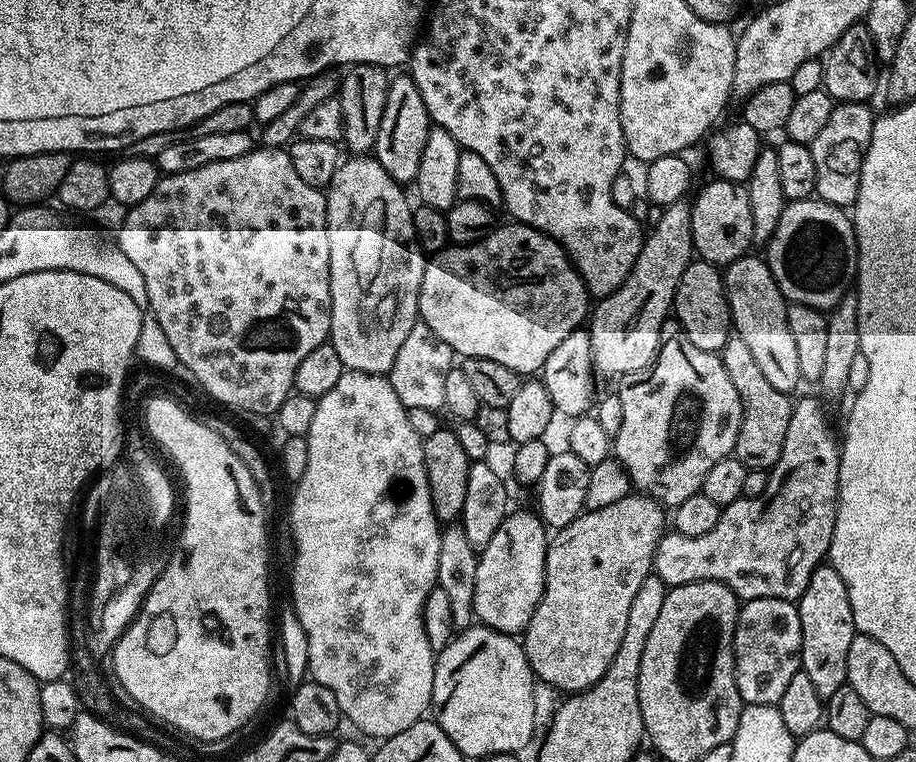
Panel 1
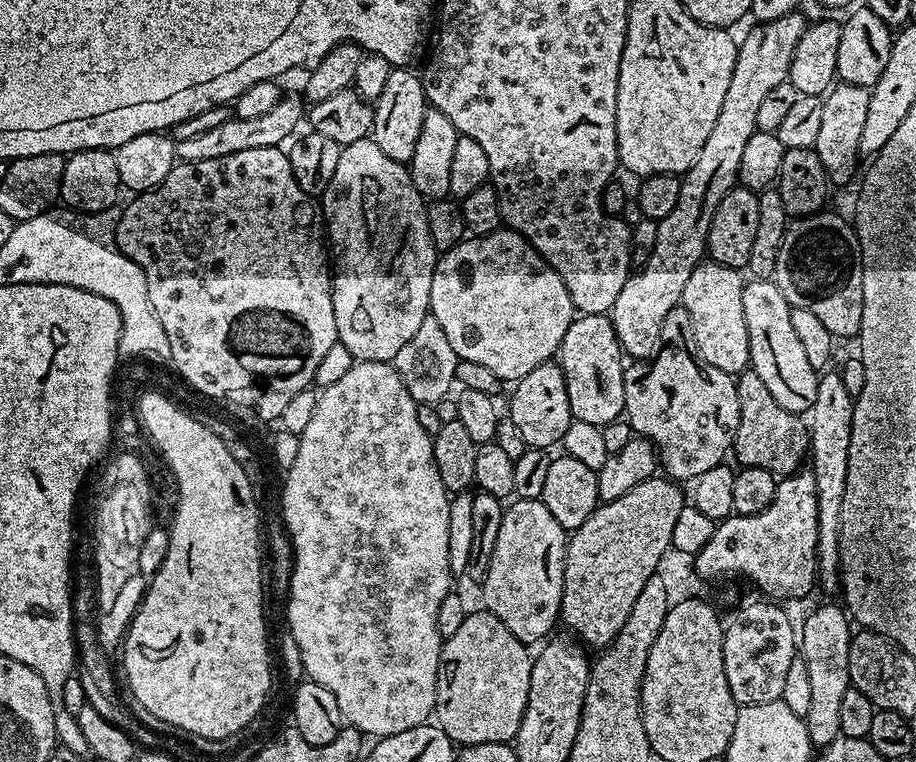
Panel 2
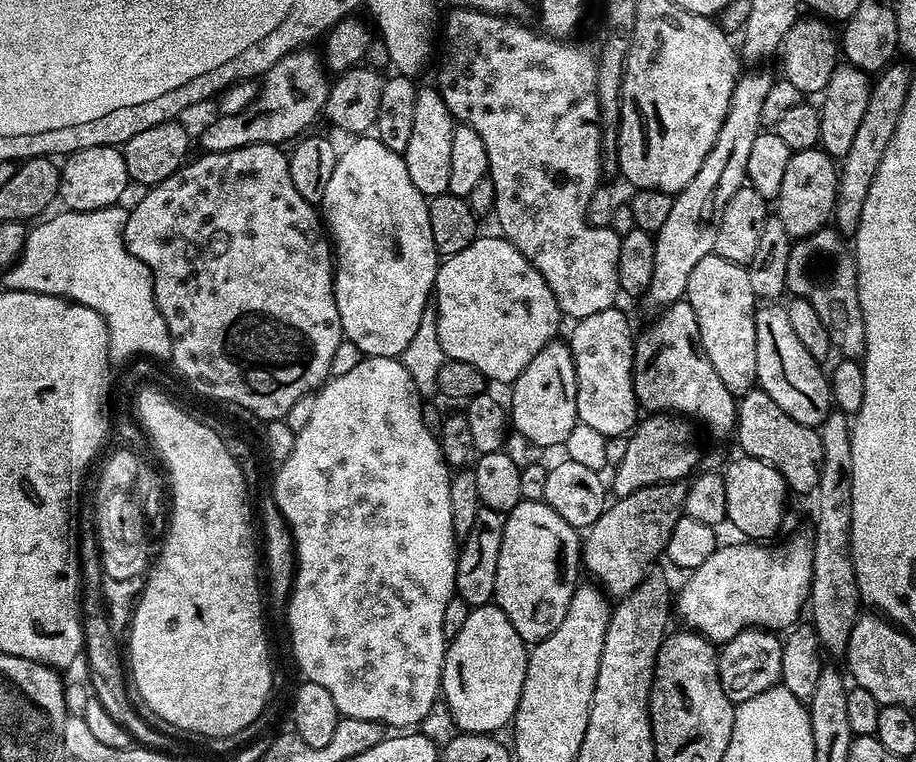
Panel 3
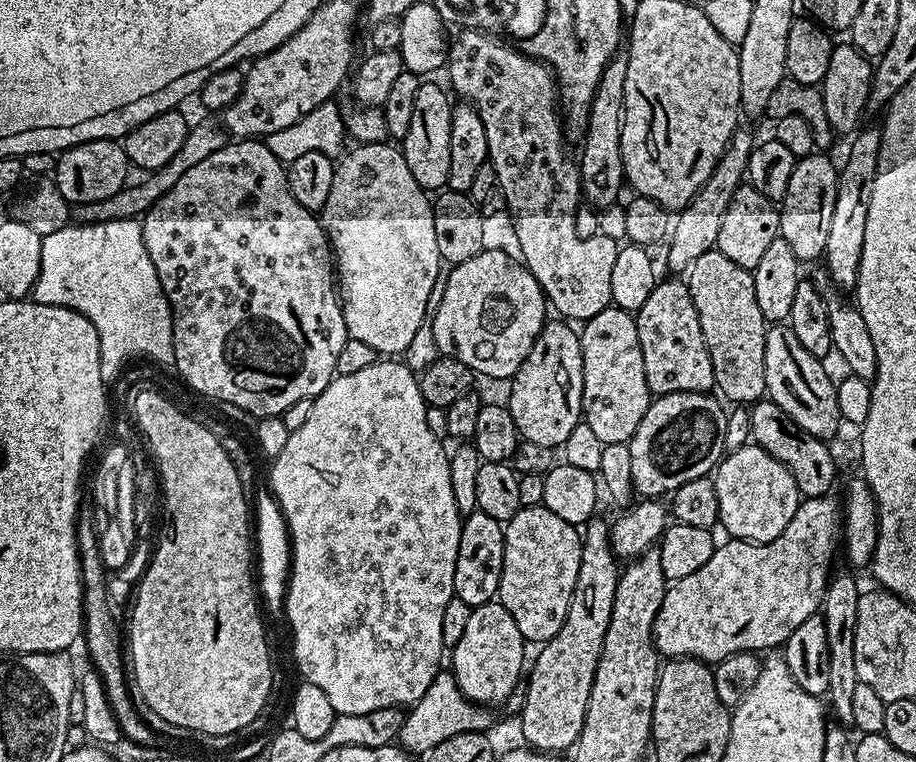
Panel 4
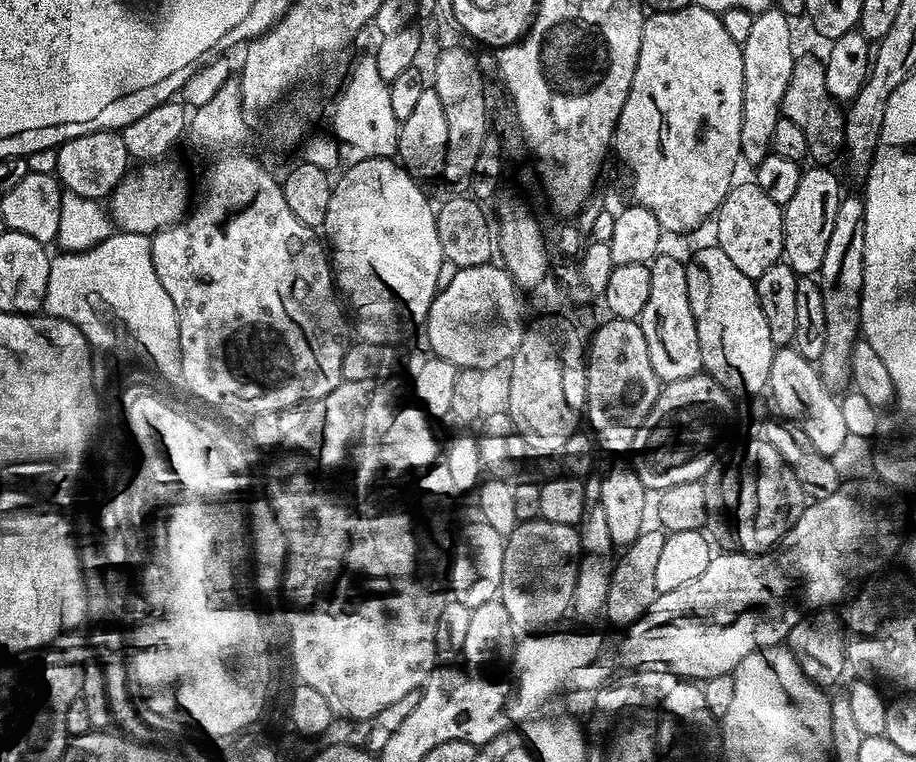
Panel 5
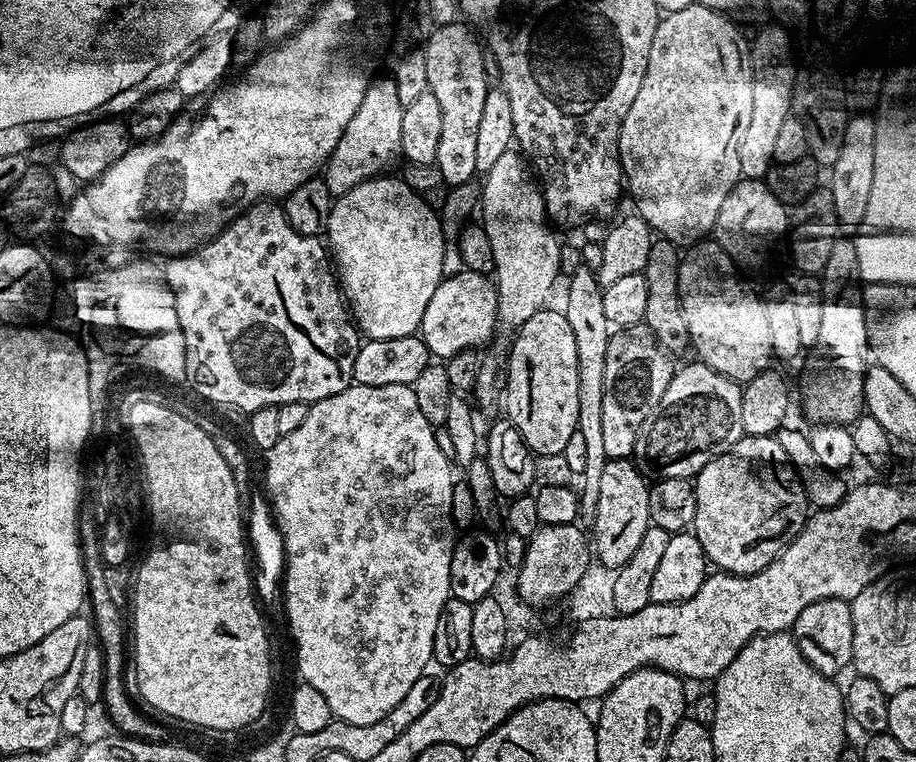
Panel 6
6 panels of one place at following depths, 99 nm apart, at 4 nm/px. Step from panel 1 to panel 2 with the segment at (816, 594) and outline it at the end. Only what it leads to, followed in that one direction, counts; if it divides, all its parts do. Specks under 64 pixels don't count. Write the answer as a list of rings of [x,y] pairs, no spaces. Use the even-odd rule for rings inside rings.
[[[839,603],[820,604],[798,628],[798,652],[810,680],[810,702],[806,715],[808,739],[816,746],[827,746],[841,739],[840,715],[842,698],[850,690],[850,642],[853,629],[848,629],[850,617]]]

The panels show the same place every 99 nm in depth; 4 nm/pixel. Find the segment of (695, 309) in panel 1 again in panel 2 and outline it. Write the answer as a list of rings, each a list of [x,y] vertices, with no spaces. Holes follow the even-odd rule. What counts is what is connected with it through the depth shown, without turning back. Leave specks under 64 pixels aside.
[[[702,262],[686,282],[683,308],[690,314],[690,339],[694,351],[710,366],[718,366],[733,378],[750,368],[750,338],[746,330],[746,313],[742,311],[742,294],[746,283],[741,269]]]

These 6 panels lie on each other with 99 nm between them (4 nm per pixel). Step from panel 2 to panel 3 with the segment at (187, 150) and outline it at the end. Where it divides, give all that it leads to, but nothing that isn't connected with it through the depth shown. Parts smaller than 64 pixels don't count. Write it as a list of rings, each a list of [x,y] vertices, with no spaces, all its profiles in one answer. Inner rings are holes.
[[[308,46],[295,49],[264,73],[258,98],[246,106],[242,114],[217,115],[216,120],[210,121],[200,132],[201,149],[204,152],[225,152],[255,144],[284,146],[287,140],[295,141],[301,134],[307,133],[316,116],[318,120],[323,113],[330,87],[330,76],[321,53],[312,50]]]

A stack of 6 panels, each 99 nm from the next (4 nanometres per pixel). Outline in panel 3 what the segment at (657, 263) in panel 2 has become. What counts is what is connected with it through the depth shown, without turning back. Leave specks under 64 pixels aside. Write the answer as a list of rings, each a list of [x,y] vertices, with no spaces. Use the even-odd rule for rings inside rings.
[[[747,72],[737,79],[728,113],[722,122],[722,130],[718,130],[718,138],[714,138],[714,146],[710,154],[706,154],[706,162],[702,162],[698,174],[690,178],[688,185],[675,193],[670,214],[666,217],[662,230],[655,233],[654,278],[650,278],[646,296],[659,306],[673,304],[687,293],[694,266],[698,266],[702,258],[713,255],[716,251],[718,222],[722,218],[722,210],[726,210],[726,202],[730,202],[730,198],[734,198],[734,194],[745,187],[750,145],[762,131],[762,101],[766,99],[766,93],[770,91],[774,79],[773,73]]]

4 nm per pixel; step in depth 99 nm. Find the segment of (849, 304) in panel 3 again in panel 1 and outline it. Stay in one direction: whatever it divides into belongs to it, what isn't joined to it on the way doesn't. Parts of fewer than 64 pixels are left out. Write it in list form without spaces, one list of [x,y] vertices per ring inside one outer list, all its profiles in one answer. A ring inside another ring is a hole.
[[[819,198],[785,203],[778,230],[766,245],[766,263],[785,301],[831,310],[849,295],[856,279],[856,231],[845,209]]]

